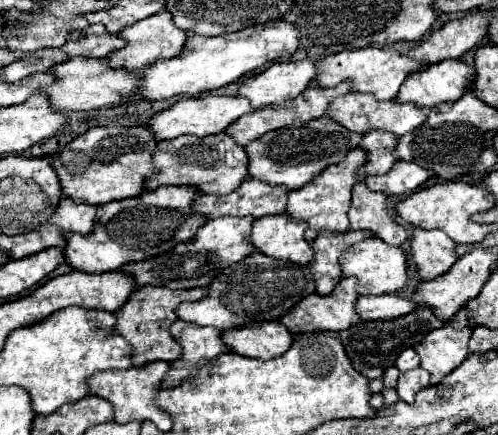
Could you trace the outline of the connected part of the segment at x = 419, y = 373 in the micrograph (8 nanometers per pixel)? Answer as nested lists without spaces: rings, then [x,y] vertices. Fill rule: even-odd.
[[[417,367],[417,369],[405,371],[405,373],[399,375],[395,391],[397,391],[399,399],[403,399],[405,403],[413,403],[417,391],[421,391],[427,385],[429,385],[429,373],[421,367]]]

